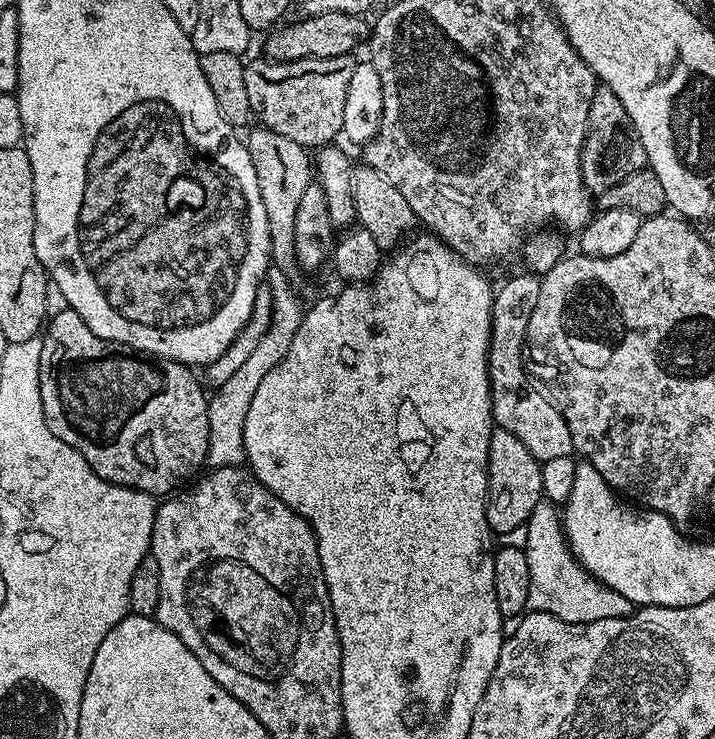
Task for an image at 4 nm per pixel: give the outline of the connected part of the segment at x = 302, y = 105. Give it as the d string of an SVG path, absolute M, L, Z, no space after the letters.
M335 56L334 58L310 58L304 60L248 60L244 66L246 74L246 94L250 97L250 106L255 119L263 127L298 142L309 150L319 150L331 145L332 140L344 131L346 114L346 96L350 90L350 80L356 70L357 61L352 56Z

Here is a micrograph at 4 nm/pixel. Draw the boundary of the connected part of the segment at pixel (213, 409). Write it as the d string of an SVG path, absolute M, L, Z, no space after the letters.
M269 267L266 284L272 289L272 320L269 328L262 334L258 346L252 351L250 358L226 382L211 393L208 402L208 458L209 469L235 468L245 463L244 459L244 427L246 414L250 414L250 402L258 391L258 385L282 358L286 358L286 350L290 350L290 342L294 342L294 334L298 334L298 326L302 322L306 308L300 305L300 296L288 285L289 273L283 268Z

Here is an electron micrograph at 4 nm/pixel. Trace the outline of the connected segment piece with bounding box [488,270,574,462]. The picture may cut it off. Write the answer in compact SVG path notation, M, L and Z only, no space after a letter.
M528 270L524 272L522 276L510 277L501 288L497 287L492 298L492 325L488 339L492 419L495 427L510 430L514 438L518 438L518 442L522 442L522 446L534 454L536 460L543 462L572 456L574 449L566 418L562 418L559 408L547 395L544 397L540 393L541 385L526 367L530 314L534 314L534 306L538 303L541 277Z

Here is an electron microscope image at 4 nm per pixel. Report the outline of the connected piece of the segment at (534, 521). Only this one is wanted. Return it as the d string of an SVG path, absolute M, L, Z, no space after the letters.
M541 502L534 506L534 514L530 514L523 536L522 547L530 566L528 612L545 612L554 618L562 618L562 622L567 624L589 624L632 615L634 606L630 601L588 575L576 563L576 557L568 547L568 539L564 537L564 525L557 505Z

